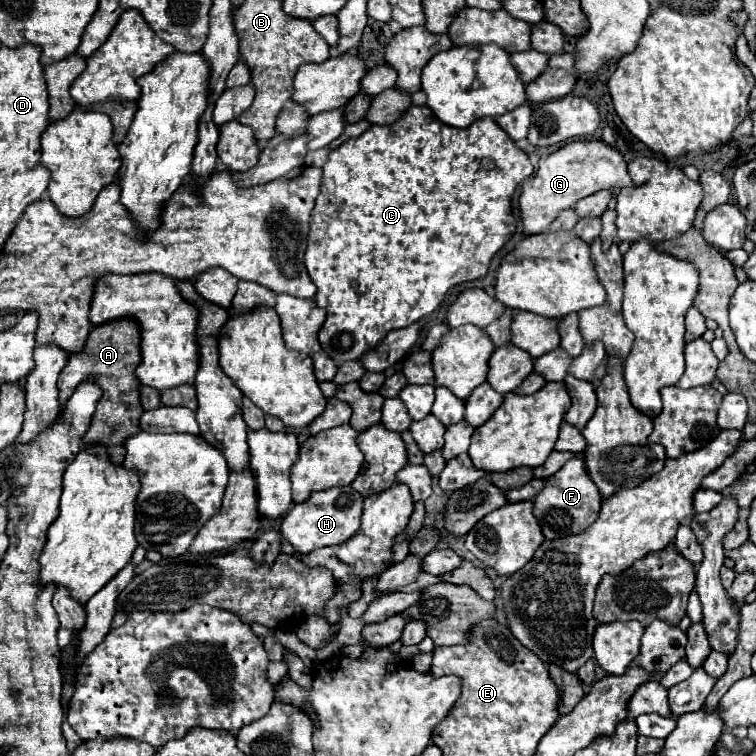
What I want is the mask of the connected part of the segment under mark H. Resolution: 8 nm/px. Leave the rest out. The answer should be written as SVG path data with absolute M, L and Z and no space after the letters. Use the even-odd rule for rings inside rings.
M349 485L313 493L305 503L293 505L289 509L289 513L285 515L281 523L281 533L293 545L295 553L299 555L307 555L319 547L333 547L333 545L347 541L349 537L357 533L359 519L361 519L361 507L363 507L361 493L353 491Z

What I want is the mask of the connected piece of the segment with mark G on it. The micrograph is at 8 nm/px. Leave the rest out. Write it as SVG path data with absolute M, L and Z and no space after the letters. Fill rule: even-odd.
M595 139L571 141L555 153L541 157L537 173L523 183L523 193L519 197L523 227L529 233L543 233L559 217L561 211L573 209L579 199L589 197L601 189L613 191L623 187L633 187L633 181L627 173L627 163L617 147Z

